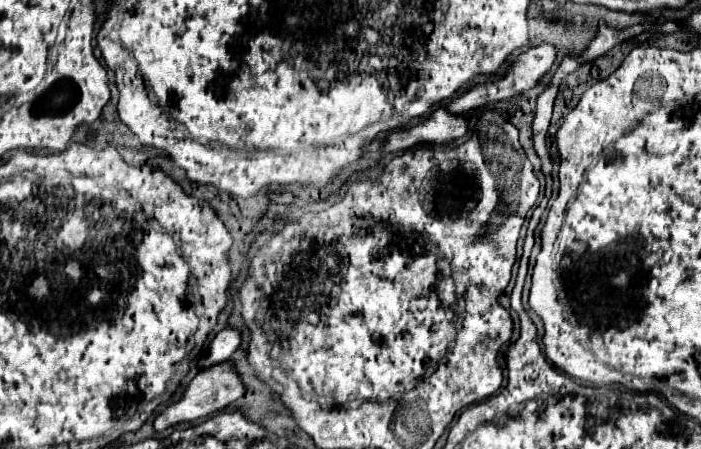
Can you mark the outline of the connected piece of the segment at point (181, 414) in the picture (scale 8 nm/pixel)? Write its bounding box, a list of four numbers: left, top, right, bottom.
[153,363,245,431]

